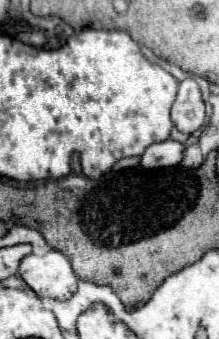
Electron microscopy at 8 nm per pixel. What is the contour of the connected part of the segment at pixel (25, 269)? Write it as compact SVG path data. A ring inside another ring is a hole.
M57 249L23 257L17 273L41 299L71 299L79 283L69 259Z

